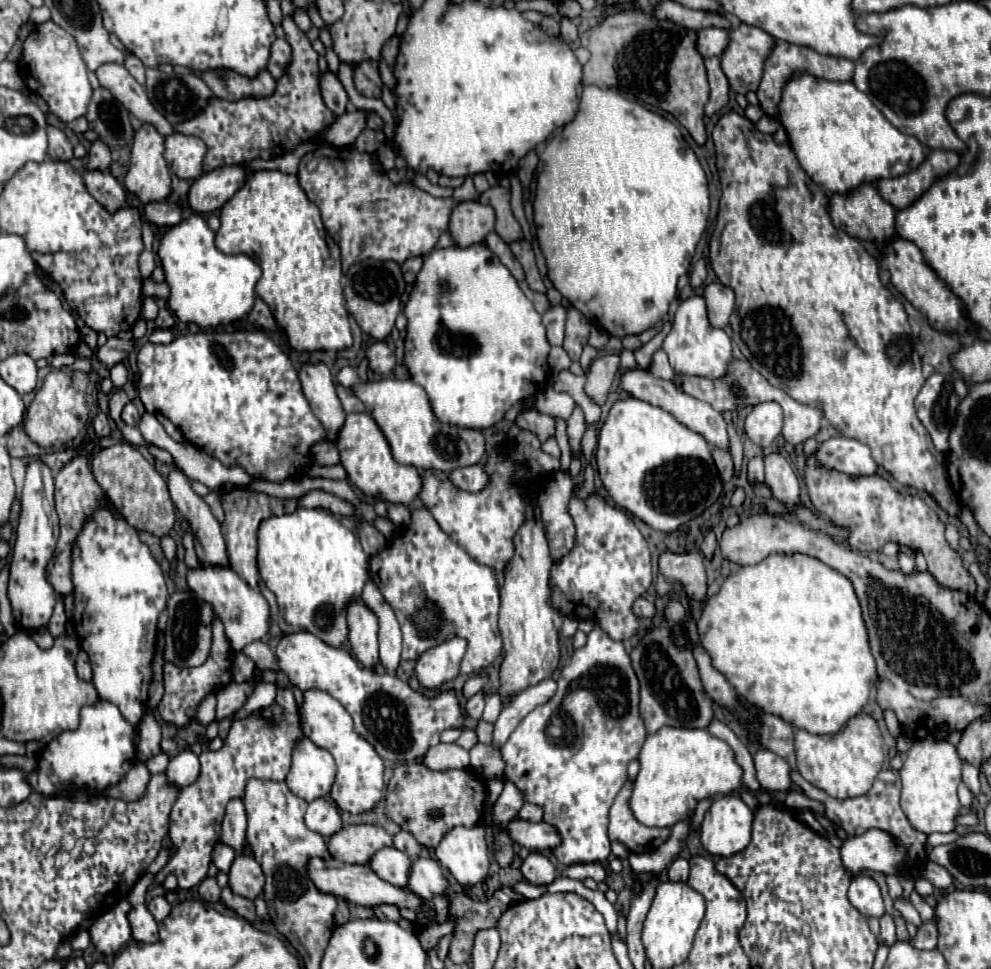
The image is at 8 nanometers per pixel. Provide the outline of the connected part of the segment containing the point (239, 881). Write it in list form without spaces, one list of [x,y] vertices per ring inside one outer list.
[[[250,854],[236,856],[230,872],[228,872],[228,886],[234,894],[256,900],[264,890],[264,872],[258,862]]]

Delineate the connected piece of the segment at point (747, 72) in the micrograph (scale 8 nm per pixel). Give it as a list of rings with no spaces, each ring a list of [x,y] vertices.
[[[740,24],[738,28],[728,32],[728,46],[720,56],[720,66],[728,78],[728,84],[734,92],[738,94],[746,94],[750,90],[756,90],[760,80],[762,80],[762,66],[766,56],[770,54],[774,46],[774,38],[764,32],[762,28],[756,26],[748,26],[748,24]]]

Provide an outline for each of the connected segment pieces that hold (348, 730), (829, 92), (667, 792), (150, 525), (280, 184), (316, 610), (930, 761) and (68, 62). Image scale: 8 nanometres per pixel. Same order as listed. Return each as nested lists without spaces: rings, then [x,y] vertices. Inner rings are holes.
[[[308,690],[304,692],[302,702],[302,728],[314,744],[328,750],[336,760],[338,772],[330,790],[330,798],[338,804],[338,808],[350,814],[372,810],[382,798],[384,760],[378,756],[374,746],[356,732],[352,716],[346,712],[346,708],[342,708],[338,700],[322,690]]]
[[[810,74],[792,76],[782,88],[778,112],[802,170],[828,192],[846,194],[858,188],[862,182],[876,182],[880,178],[894,178],[906,174],[914,170],[926,156],[926,148],[914,136],[902,134],[898,128],[894,128],[884,118],[884,114],[870,102],[870,98],[864,92],[860,92],[852,82],[818,80]]]
[[[672,726],[660,728],[658,732],[646,736],[638,762],[640,772],[634,782],[630,810],[644,826],[670,828],[678,820],[690,816],[698,800],[714,794],[736,793],[752,810],[759,807],[754,794],[742,787],[742,770],[734,762],[732,748],[706,730],[686,730]]]
[[[120,442],[110,448],[102,448],[92,458],[92,474],[102,486],[106,496],[110,496],[114,508],[130,522],[134,528],[154,534],[158,538],[166,536],[174,526],[174,504],[168,494],[166,480],[158,470],[144,458],[144,454],[128,442]]]
[[[258,170],[248,176],[246,184],[222,206],[220,230],[216,232],[216,246],[224,254],[246,254],[260,268],[262,276],[256,282],[256,294],[270,306],[278,328],[288,336],[294,350],[346,350],[352,346],[350,314],[342,292],[342,256],[338,244],[326,232],[320,210],[312,204],[294,174],[278,170]]]
[[[296,510],[284,516],[272,516],[260,524],[258,530],[258,570],[278,600],[278,626],[284,634],[296,632],[296,628],[306,628],[322,642],[340,648],[348,640],[346,608],[350,602],[362,594],[366,584],[370,558],[364,554],[360,540],[332,516],[330,510]]]
[[[934,738],[916,740],[912,748],[906,752],[904,766],[900,770],[902,776],[902,810],[910,822],[910,826],[922,834],[934,832],[954,832],[956,818],[962,810],[958,802],[956,788],[960,784],[962,760],[956,754],[956,748],[948,742],[934,742]]]
[[[52,20],[38,24],[34,32],[30,32],[30,36],[24,40],[20,68],[24,68],[26,72],[22,76],[26,78],[30,90],[40,94],[62,122],[72,122],[78,116],[86,114],[86,106],[92,96],[92,88],[86,76],[86,64],[78,52],[74,36],[70,36],[64,28],[60,28]]]

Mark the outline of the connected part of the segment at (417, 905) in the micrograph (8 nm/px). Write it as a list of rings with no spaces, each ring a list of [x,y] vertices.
[[[310,858],[308,864],[306,864],[306,870],[308,870],[308,878],[314,882],[314,886],[320,892],[332,894],[332,896],[342,898],[346,902],[354,902],[354,904],[360,904],[360,906],[374,906],[374,904],[386,902],[386,904],[394,904],[394,906],[406,906],[406,908],[412,908],[412,910],[424,910],[424,902],[416,894],[402,890],[398,886],[392,886],[392,884],[386,884],[368,866],[346,864],[346,862],[340,862],[340,860],[334,860],[334,858],[330,858],[330,860]]]

